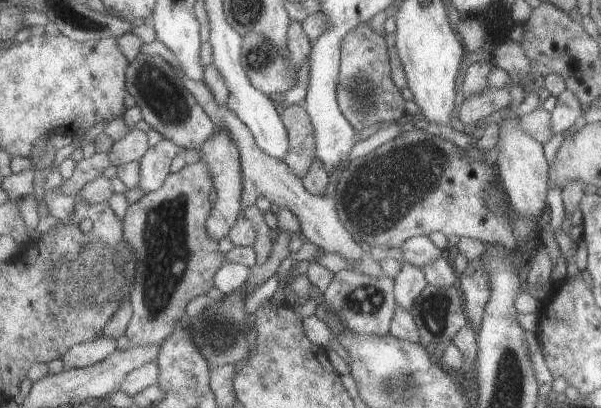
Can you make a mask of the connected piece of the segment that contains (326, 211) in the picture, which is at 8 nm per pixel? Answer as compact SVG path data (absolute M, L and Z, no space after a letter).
M180 71L185 87L196 97L205 111L212 117L213 123L221 130L227 130L233 139L236 139L240 149L243 165L243 190L242 205L249 207L255 205L259 197L264 196L269 202L274 203L279 208L287 208L293 211L299 218L301 231L307 241L312 241L330 254L346 257L350 262L359 262L367 255L366 245L357 243L353 239L353 234L349 233L346 225L341 221L337 211L337 200L335 197L318 196L311 193L304 186L304 178L300 178L293 173L285 160L278 160L273 156L267 155L256 142L256 136L253 132L235 115L234 111L229 109L227 104L220 105L214 98L213 92L203 81L196 82L188 78L183 71Z

